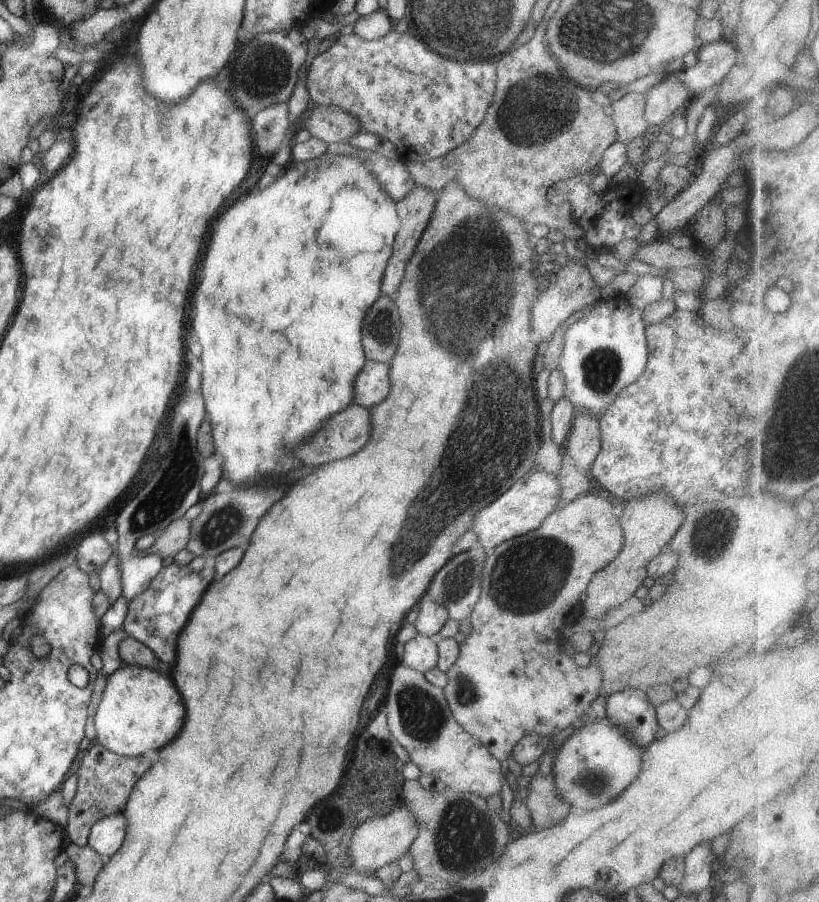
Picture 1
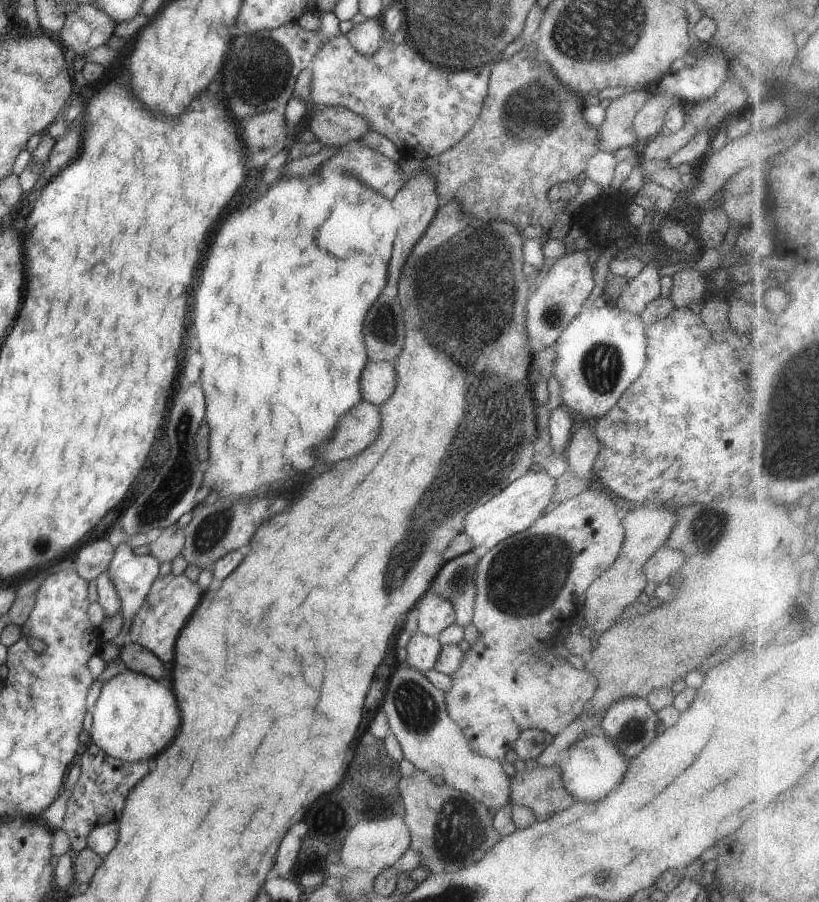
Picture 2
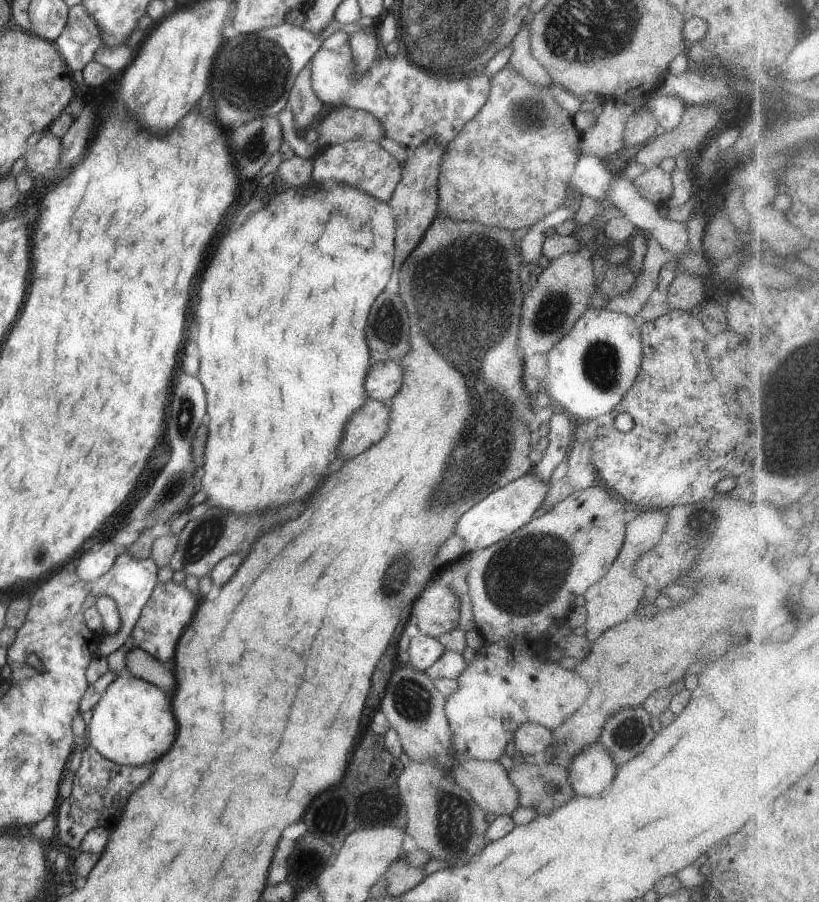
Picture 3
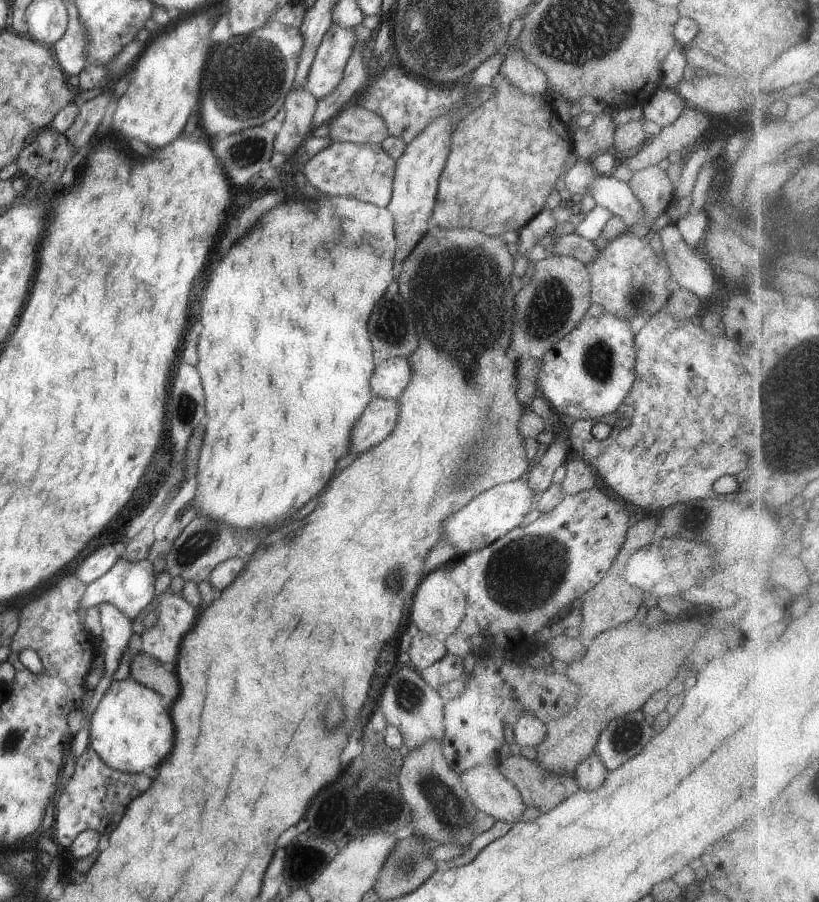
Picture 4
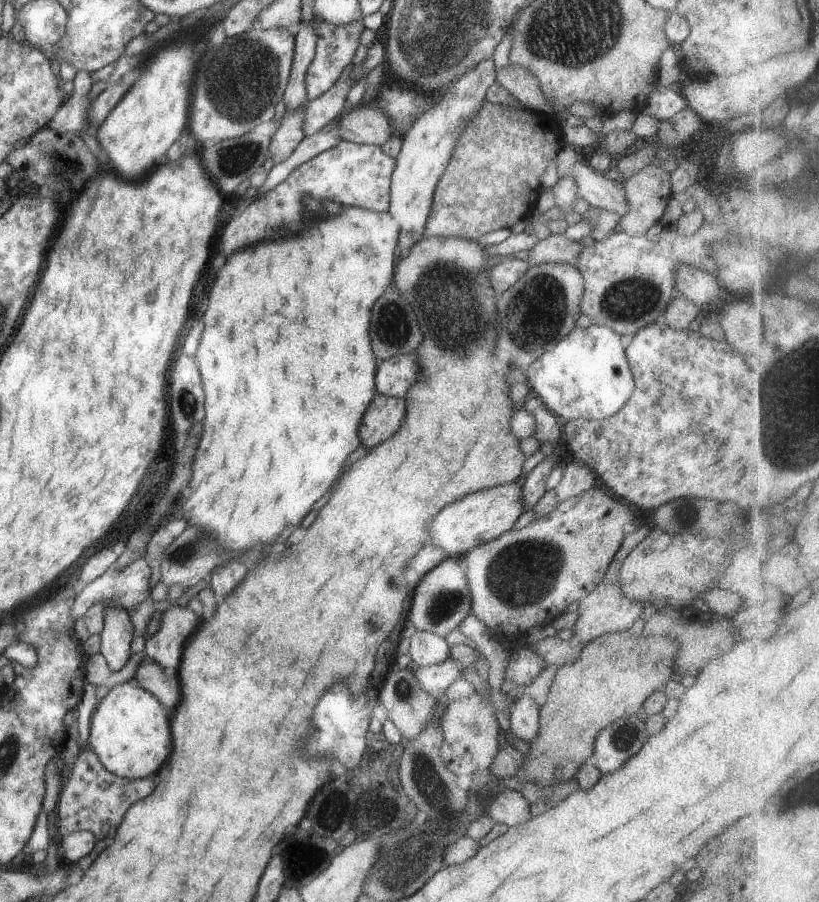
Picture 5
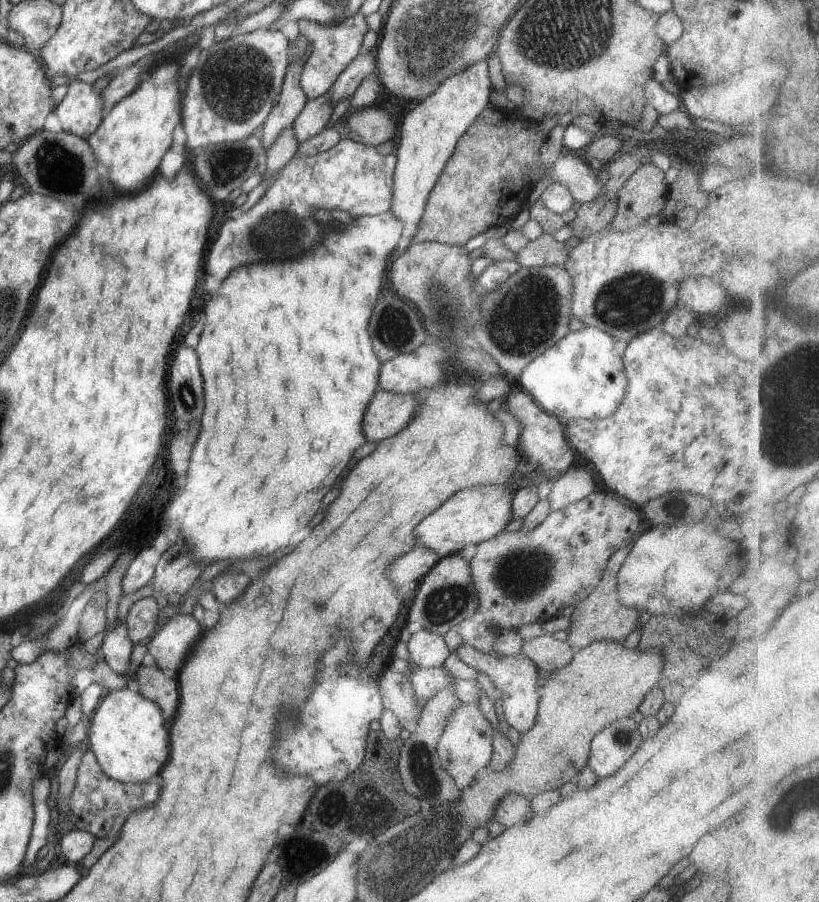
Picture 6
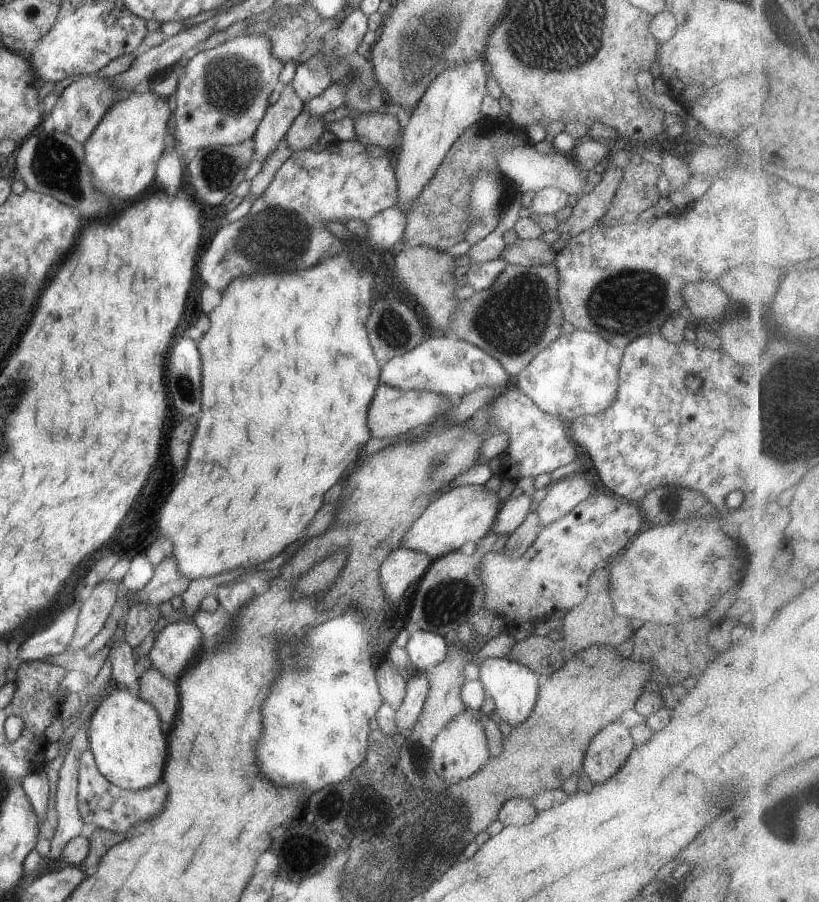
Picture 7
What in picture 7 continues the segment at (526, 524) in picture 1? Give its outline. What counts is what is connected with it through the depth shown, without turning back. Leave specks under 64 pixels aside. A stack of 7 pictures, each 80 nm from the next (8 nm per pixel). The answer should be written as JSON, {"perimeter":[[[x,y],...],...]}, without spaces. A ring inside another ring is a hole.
{"perimeter":[[[485,485],[452,487],[447,493],[435,499],[411,524],[410,530],[403,536],[401,546],[427,554],[434,560],[458,551],[466,542],[478,544],[483,538],[495,532],[500,507],[498,493],[490,491]]]}

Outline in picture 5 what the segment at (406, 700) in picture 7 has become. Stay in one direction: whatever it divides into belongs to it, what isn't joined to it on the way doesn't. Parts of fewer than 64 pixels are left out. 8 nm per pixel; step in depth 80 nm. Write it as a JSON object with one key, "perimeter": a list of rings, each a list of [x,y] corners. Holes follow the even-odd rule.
{"perimeter":[[[449,656],[441,663],[418,668],[415,677],[433,697],[442,698],[444,691],[454,681],[463,677],[463,669],[460,661],[455,661]]]}

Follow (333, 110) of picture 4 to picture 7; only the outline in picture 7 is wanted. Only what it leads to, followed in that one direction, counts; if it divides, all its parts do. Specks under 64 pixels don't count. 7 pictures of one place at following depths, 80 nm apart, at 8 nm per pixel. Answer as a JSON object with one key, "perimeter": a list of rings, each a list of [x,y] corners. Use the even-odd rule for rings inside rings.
{"perimeter":[[[302,111],[286,131],[284,139],[294,151],[308,149],[325,133],[324,115]]]}

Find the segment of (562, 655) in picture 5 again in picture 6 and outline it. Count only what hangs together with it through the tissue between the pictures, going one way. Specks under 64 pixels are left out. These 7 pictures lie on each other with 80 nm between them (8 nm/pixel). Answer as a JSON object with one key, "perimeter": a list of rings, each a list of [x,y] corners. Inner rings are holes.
{"perimeter":[[[552,633],[534,639],[526,639],[521,653],[534,661],[539,670],[548,673],[570,664],[577,648],[569,640],[561,641],[554,638]]]}

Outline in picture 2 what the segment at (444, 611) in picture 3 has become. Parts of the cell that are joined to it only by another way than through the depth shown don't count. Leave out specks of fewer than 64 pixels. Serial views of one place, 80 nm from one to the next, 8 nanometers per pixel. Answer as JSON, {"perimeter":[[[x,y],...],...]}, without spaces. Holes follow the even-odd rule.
{"perimeter":[[[426,592],[415,607],[418,609],[416,632],[420,634],[436,636],[455,623],[455,610],[451,602],[437,594]]]}

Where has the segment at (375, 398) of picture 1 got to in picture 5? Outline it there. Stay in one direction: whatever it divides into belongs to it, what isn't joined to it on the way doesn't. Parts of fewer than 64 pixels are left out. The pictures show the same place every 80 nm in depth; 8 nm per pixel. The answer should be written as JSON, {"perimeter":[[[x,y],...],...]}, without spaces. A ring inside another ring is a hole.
{"perimeter":[[[416,352],[387,358],[377,363],[375,389],[379,395],[404,398],[420,374],[421,366]]]}

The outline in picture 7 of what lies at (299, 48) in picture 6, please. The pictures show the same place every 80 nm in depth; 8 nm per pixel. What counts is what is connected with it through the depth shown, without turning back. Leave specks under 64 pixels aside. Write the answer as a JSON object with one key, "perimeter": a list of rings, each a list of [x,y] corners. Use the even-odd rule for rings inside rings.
{"perimeter":[[[293,84],[285,85],[280,97],[271,104],[260,121],[252,140],[255,146],[254,159],[264,161],[265,158],[285,138],[286,131],[303,111],[305,102],[297,95]]]}

